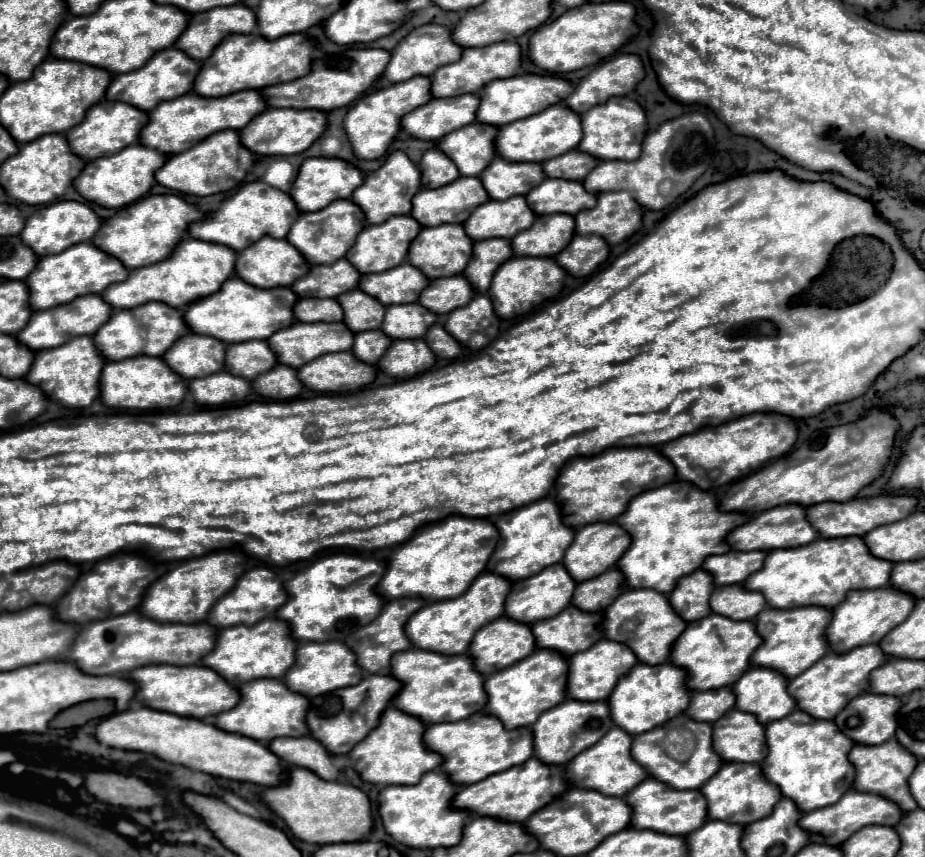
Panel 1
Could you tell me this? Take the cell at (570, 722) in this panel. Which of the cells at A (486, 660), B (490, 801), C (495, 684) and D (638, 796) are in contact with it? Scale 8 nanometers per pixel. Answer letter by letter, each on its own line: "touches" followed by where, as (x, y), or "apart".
A: apart
B: touches (547, 763)
C: touches (547, 710)
D: apart

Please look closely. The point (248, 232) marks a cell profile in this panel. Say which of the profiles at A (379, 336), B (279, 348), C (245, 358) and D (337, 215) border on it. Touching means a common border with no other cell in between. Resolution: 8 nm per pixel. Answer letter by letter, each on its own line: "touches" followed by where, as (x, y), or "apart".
A: apart
B: apart
C: apart
D: touches (292, 224)

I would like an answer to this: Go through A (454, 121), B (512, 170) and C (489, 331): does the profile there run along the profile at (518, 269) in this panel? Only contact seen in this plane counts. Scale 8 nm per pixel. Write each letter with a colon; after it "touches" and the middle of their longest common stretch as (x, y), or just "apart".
A: apart
B: apart
C: touches (492, 306)

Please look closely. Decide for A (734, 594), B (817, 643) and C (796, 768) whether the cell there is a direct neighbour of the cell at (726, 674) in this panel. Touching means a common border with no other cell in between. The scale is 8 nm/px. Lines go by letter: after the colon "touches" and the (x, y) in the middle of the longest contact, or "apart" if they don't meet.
A: touches (731, 618)
B: touches (760, 641)
C: apart

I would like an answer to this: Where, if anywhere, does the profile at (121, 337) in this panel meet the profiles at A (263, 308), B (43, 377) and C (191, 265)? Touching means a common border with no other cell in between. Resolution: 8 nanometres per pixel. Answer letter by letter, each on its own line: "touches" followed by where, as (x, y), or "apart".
A: touches (184, 321)
B: touches (97, 349)
C: touches (148, 302)

